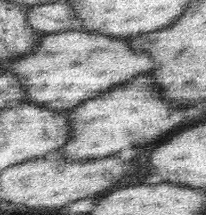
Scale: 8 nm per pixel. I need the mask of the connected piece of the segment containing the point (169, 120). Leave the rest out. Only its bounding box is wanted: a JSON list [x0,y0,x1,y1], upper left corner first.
[55,76,189,159]

